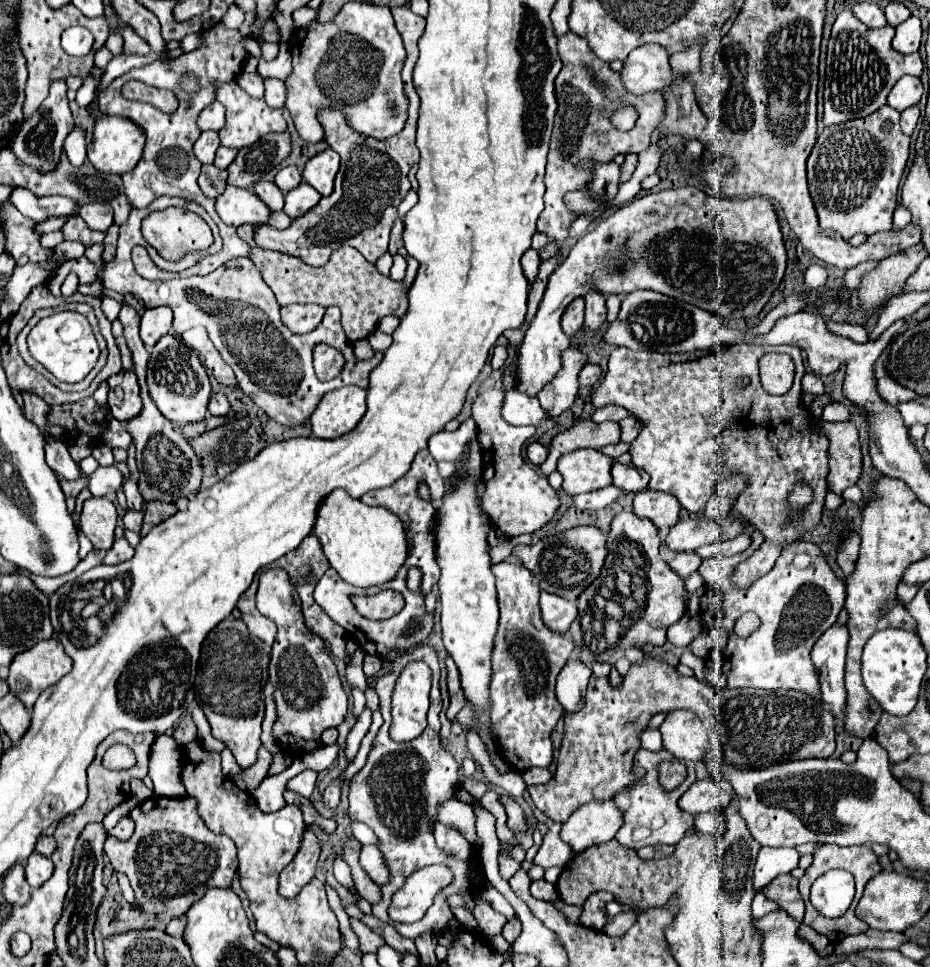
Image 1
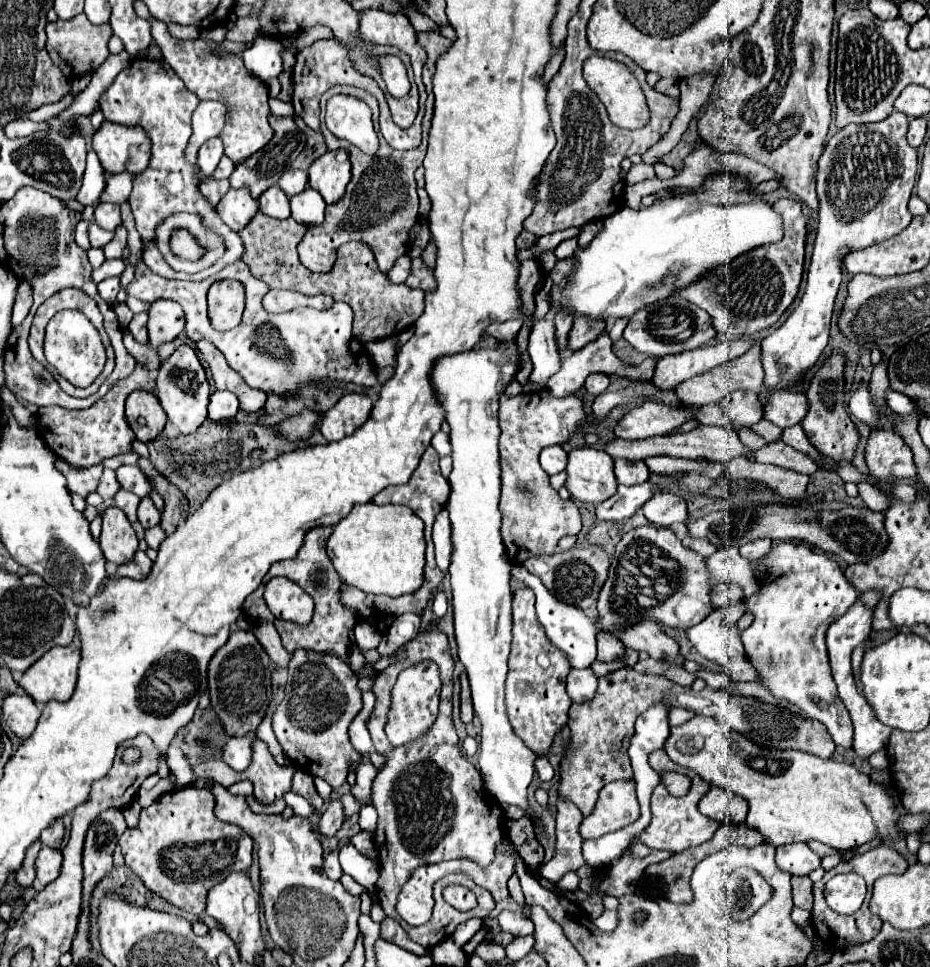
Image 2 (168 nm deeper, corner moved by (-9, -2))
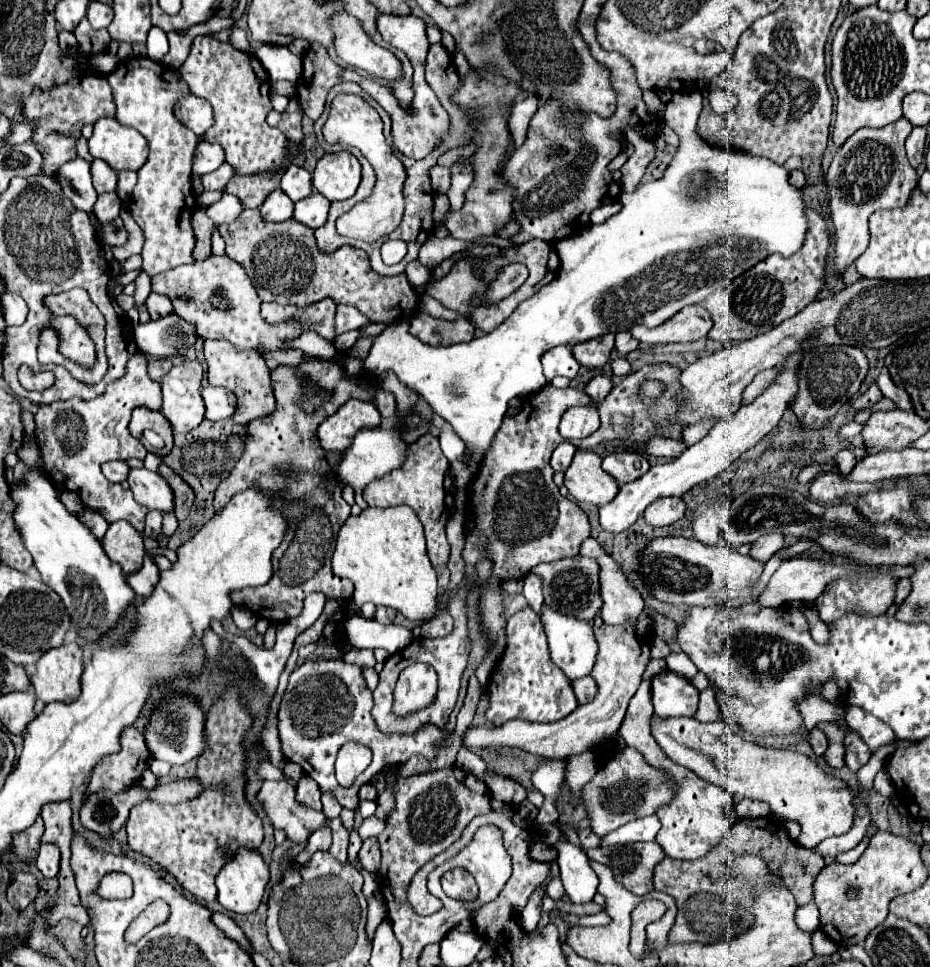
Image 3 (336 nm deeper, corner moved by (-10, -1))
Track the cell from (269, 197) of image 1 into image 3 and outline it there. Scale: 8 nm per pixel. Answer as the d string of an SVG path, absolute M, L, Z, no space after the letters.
M274 189L266 201L262 203L260 207L260 215L266 219L266 221L286 221L292 217L292 209L294 209L294 203L290 201L290 197L286 197L286 193L282 189Z

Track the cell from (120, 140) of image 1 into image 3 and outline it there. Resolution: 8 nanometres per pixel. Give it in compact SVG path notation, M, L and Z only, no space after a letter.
M102 117L94 123L88 149L94 159L106 161L116 171L138 171L148 159L148 141L144 135L132 127L120 125L114 117Z

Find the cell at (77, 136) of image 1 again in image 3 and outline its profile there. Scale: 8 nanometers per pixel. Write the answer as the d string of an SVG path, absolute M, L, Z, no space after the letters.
M94 161L92 163L92 179L94 179L94 189L98 193L108 193L116 191L118 185L118 173L106 165L106 161Z

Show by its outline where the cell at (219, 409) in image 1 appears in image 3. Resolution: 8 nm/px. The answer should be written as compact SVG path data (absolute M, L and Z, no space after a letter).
M208 385L206 389L202 389L202 399L204 399L204 407L206 407L206 419L210 419L210 421L228 419L236 411L234 393L230 393L224 387Z

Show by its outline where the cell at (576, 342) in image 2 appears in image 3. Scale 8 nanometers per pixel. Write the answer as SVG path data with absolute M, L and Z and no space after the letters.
M602 335L594 341L584 341L572 349L574 359L588 369L602 369L610 361L610 351L614 349L614 335Z

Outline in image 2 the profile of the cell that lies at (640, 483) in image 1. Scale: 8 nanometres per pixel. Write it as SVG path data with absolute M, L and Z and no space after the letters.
M615 460L615 478L619 484L633 486L633 484L643 484L649 480L649 470L643 462L633 462L633 460Z

